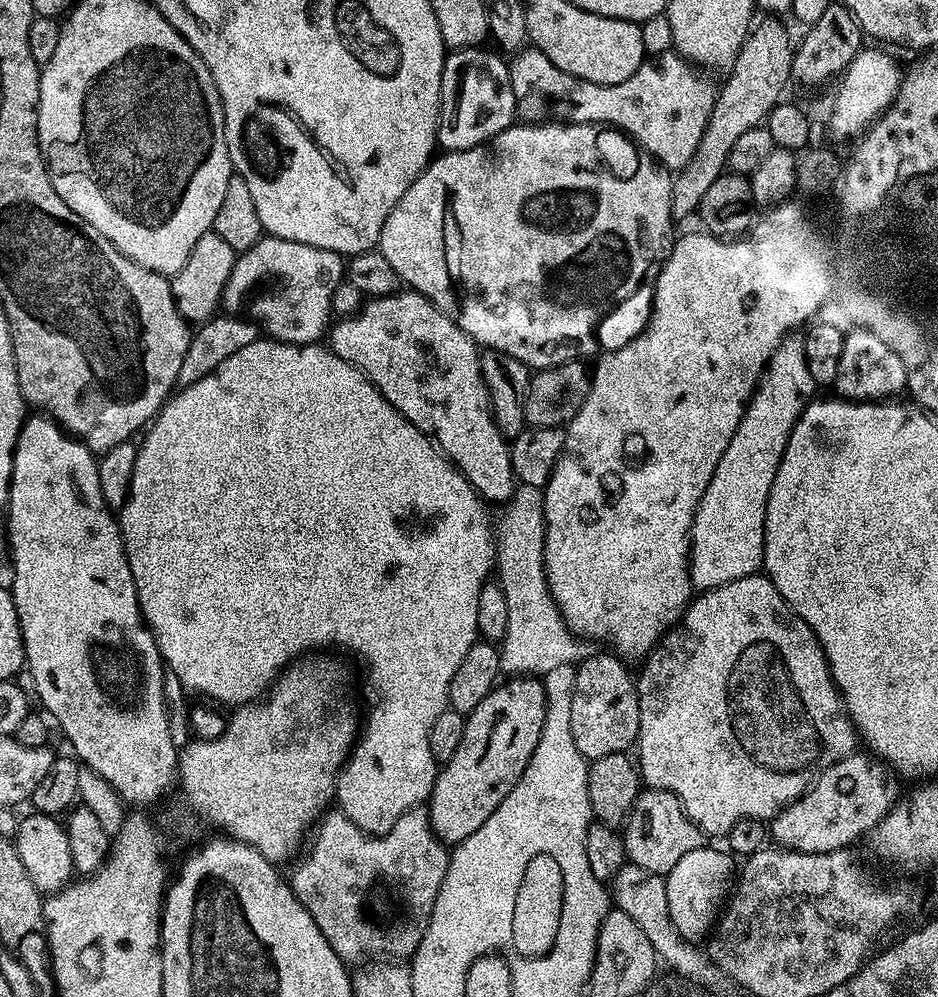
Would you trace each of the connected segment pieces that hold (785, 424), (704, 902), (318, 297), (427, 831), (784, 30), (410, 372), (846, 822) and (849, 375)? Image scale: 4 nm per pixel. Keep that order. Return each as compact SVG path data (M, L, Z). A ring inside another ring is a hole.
M789 334L774 350L764 375L752 400L746 406L742 422L738 430L734 430L734 438L730 438L730 446L726 446L726 454L718 462L718 470L714 470L714 478L710 478L710 486L702 494L696 507L692 535L690 537L690 571L692 587L696 590L707 590L726 586L726 582L734 582L738 578L755 576L764 567L764 519L766 518L766 502L770 498L770 486L774 486L774 474L782 462L782 454L786 450L786 442L799 422L802 410L813 399L818 385L810 378L810 370L806 366L806 350L804 341L799 335Z
M705 846L690 850L690 854L682 857L674 870L670 870L670 874L664 877L669 918L674 930L684 940L703 941L715 929L716 921L720 919L722 909L733 891L738 864L723 847L720 848Z
M261 235L260 241L250 250L239 253L236 265L224 287L222 308L225 313L239 314L255 320L269 337L284 344L315 344L325 339L334 320L332 299L334 290L346 276L346 260L337 252L322 250L318 246L306 246L302 242L290 242L286 238Z
M417 806L406 810L406 814L402 814L402 818L398 818L398 822L394 822L394 826L390 831L384 833L383 836L373 836L363 832L354 822L350 822L350 818L345 812L339 810L325 811L315 825L314 833L316 837L307 845L308 853L304 857L301 855L295 861L296 869L290 875L290 887L292 893L304 903L306 910L314 918L314 922L318 922L318 930L322 930L322 934L326 938L326 942L330 942L330 946L334 950L334 954L338 954L338 958L343 960L345 965L355 966L363 965L365 962L408 962L411 961L412 955L418 950L418 946L422 942L422 938L426 934L426 926L430 922L430 914L434 910L434 902L438 898L438 890L442 886L442 880L446 878L446 870L448 869L449 849L437 838L432 829L432 823L428 817L428 809L424 806Z
M760 18L744 40L740 53L731 68L727 69L728 81L721 83L716 96L716 105L708 125L698 144L694 158L679 169L672 178L672 218L680 222L699 209L706 190L719 176L725 175L724 163L732 152L732 147L747 134L767 121L774 106L781 103L784 87L792 80L792 54L794 36L780 18ZM764 19L764 20L760 20Z
M411 290L392 292L389 296L378 296L369 299L359 311L352 315L337 319L327 333L326 344L327 347L332 349L334 354L338 354L338 358L342 358L364 371L368 375L368 381L384 395L386 402L390 402L390 406L397 408L411 424L418 426L418 430L422 430L430 438L434 437L436 447L456 465L457 470L470 482L472 489L480 493L485 501L500 500L499 502L507 502L511 500L512 493L518 487L518 481L512 472L512 450L509 441L504 433L501 432L500 427L496 425L496 420L492 416L492 402L488 398L488 387L484 381L482 366L480 365L481 349L476 341L469 338L449 316L442 314L442 310L434 307L422 294Z
M860 755L847 756L824 769L816 777L812 787L800 795L799 800L788 804L774 817L770 824L770 836L779 847L787 848L789 852L805 852L806 854L839 852L852 846L848 844L854 843L859 836L860 839L867 837L872 827L882 822L884 815L896 805L902 789L896 785L897 777L890 771L889 765L876 758L867 760L866 757Z
M853 327L851 330L845 331L844 341L842 342L842 359L838 361L838 374L834 385L837 397L845 400L875 402L899 397L901 395L899 392L903 393L907 387L906 366L902 366L902 358L898 358L898 354L894 354L894 350L890 350L890 346L885 346L875 334L870 334L870 330L865 328Z

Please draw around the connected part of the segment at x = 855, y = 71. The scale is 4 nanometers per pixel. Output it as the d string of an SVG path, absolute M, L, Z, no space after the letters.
M865 47L855 56L839 77L840 89L832 104L832 128L844 136L859 138L880 119L880 115L896 100L902 79L899 68L890 57L876 48Z

